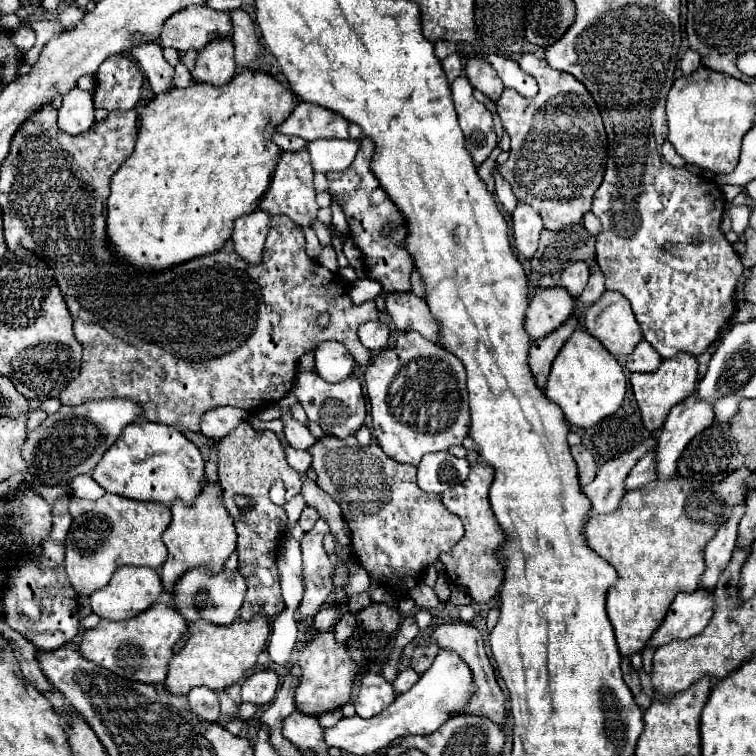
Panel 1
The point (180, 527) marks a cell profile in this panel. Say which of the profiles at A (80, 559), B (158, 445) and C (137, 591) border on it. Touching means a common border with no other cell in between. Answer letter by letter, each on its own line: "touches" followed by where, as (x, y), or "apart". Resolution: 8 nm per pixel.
A: touches (162, 538)
B: touches (193, 501)
C: touches (160, 579)

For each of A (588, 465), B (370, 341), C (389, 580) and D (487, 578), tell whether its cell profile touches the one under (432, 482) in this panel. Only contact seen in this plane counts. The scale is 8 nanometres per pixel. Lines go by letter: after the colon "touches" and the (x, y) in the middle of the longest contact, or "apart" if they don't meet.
A: apart
B: apart
C: touches (420, 487)
D: touches (458, 483)

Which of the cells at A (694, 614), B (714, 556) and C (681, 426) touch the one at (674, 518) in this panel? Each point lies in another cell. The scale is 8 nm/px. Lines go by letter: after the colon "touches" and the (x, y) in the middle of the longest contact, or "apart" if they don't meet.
A: touches (668, 610)
B: touches (712, 538)
C: touches (667, 479)

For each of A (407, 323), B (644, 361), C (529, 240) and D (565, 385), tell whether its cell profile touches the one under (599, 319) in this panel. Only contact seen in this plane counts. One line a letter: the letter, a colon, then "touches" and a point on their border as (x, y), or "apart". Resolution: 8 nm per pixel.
A: apart
B: touches (634, 349)
C: apart
D: touches (600, 342)

